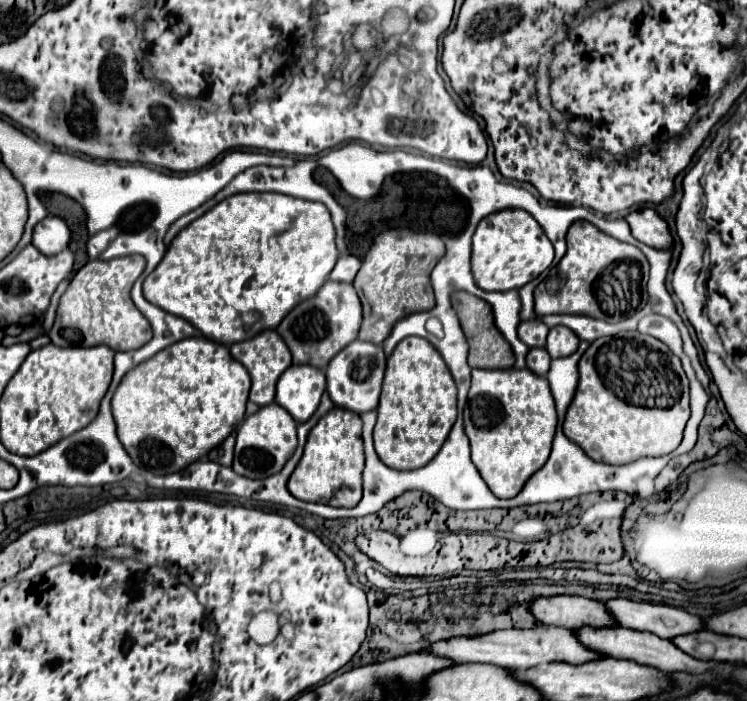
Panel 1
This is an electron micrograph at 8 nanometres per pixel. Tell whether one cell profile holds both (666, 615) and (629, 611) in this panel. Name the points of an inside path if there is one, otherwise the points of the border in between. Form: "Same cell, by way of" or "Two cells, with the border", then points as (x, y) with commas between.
Same cell, by way of (647, 615)

